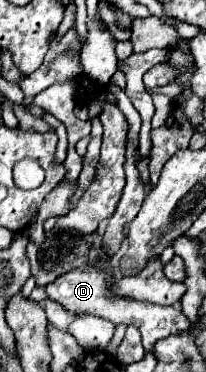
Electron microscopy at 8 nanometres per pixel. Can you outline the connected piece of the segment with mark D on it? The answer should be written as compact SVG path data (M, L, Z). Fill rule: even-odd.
M73 270L67 274L61 274L55 282L47 286L47 296L51 300L61 302L67 310L83 314L95 314L111 320L113 324L133 324L139 328L143 346L147 352L153 350L153 342L167 338L171 334L179 334L189 330L189 318L181 312L181 306L159 306L159 304L145 304L145 302L133 302L133 300L123 300L117 298L109 292L109 278L111 274L101 274L101 270Z

